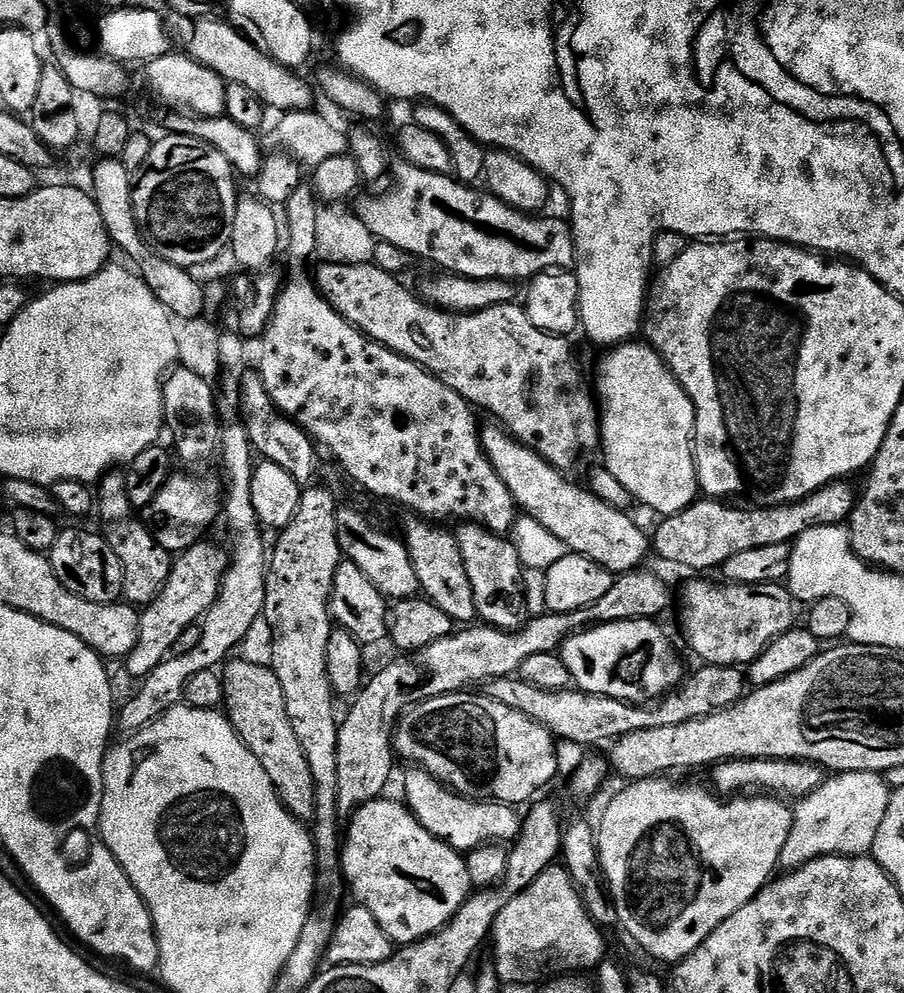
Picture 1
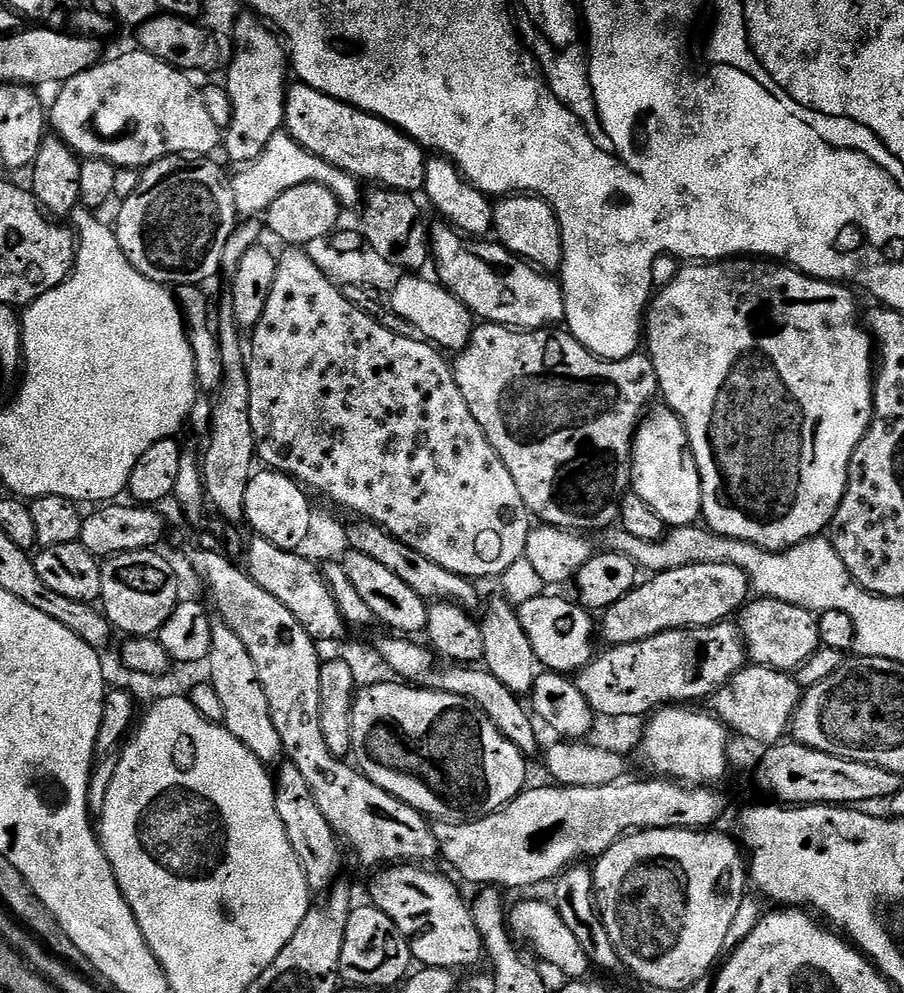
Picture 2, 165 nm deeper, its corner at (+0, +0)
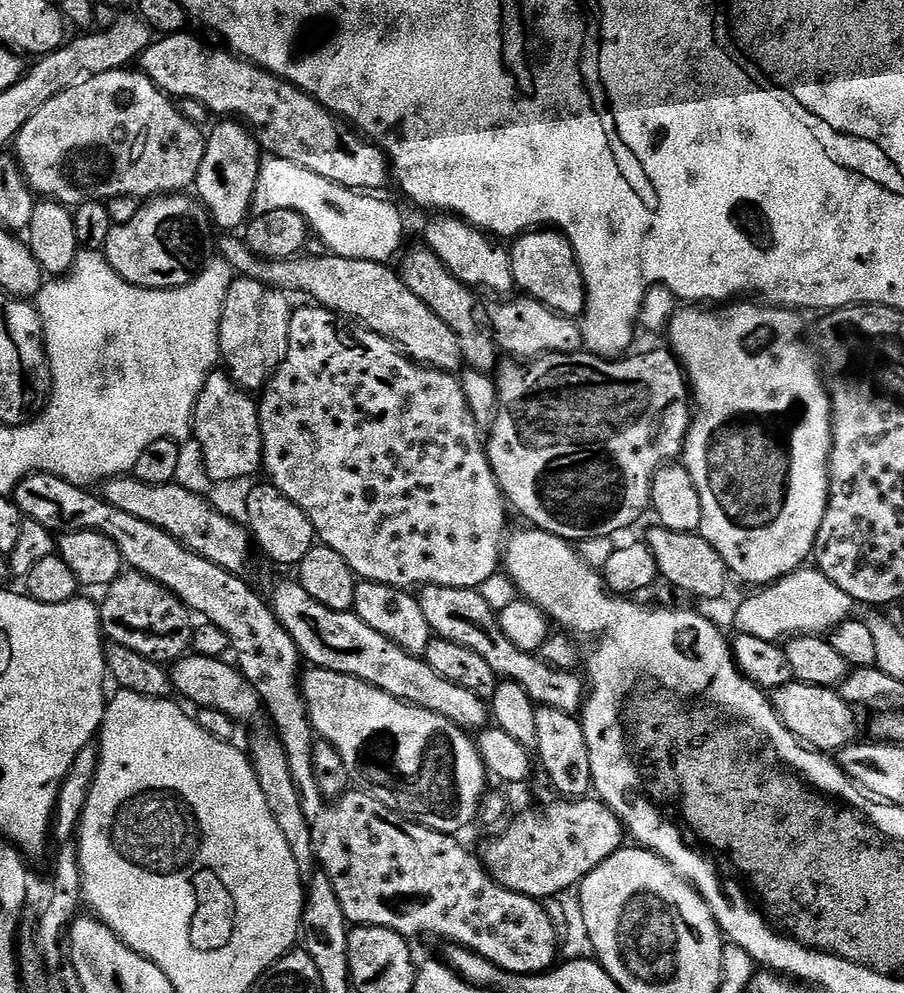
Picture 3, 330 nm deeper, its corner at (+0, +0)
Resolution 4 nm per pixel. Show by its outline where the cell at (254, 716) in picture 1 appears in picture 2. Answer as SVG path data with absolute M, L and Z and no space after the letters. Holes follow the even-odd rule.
M284 762L279 768L280 773L274 776L278 818L282 818L282 826L286 826L290 846L294 846L294 854L306 874L309 889L313 893L327 893L340 868L341 841L330 822L326 822L322 810L318 810L318 802L314 802L314 794L310 794L310 786L306 786L306 778L302 778L298 766Z

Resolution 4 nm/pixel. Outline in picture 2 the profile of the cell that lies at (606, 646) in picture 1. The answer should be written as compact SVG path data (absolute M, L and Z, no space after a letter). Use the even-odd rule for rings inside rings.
M543 594L519 605L518 615L530 646L545 669L561 674L576 674L594 659L592 652L592 616L579 603L571 604L560 596Z

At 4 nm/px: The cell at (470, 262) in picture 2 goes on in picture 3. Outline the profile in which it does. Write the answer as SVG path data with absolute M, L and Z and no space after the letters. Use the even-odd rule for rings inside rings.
M520 294L520 295L517 295L517 297L518 297L517 300L508 300L508 299L512 299L512 298L501 299L504 301L502 301L501 304L494 305L493 308L490 309L488 312L488 320L490 323L492 323L492 326L490 325L490 332L491 332L492 336L495 337L495 341L499 345L499 347L501 349L503 349L503 351L505 353L506 353L506 351L508 351L509 354L512 355L509 357L520 358L520 357L516 357L516 356L528 356L528 357L524 357L524 358L535 358L538 356L546 356L546 355L548 355L549 352L578 352L578 351L581 351L582 328L581 328L581 325L579 323L577 323L577 321L575 319L569 318L567 316L560 316L559 314L557 314L557 312L554 312L554 311L550 310L549 308L542 306L536 300L529 299L529 297L526 295Z

